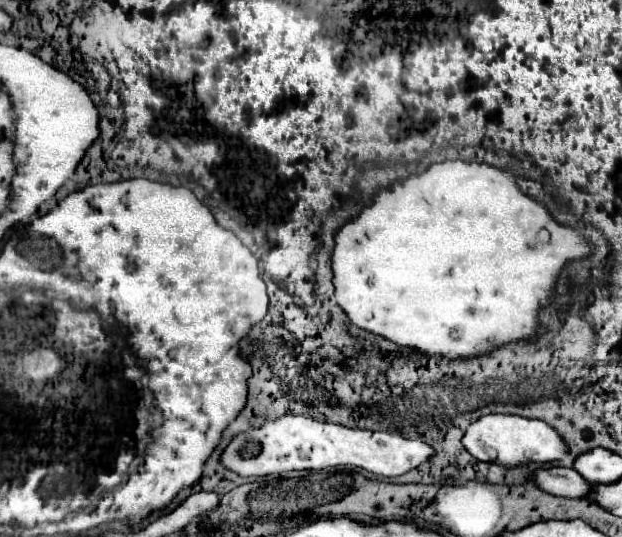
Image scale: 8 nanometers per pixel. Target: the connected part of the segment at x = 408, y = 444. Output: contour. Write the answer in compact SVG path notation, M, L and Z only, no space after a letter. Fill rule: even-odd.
M284 415L260 429L250 429L234 437L234 441L222 453L222 463L242 477L264 477L272 473L300 471L300 469L328 469L328 467L358 467L382 477L404 475L422 463L430 461L436 451L424 441L404 439L400 435L390 435L384 431L350 429L336 423L322 423L302 415ZM252 443L260 445L260 451L246 455L244 449Z

